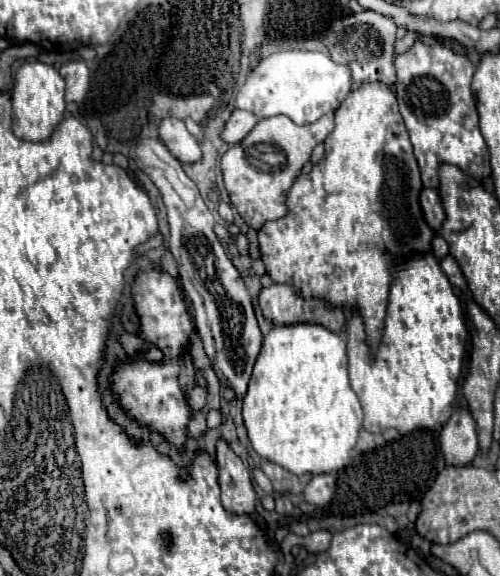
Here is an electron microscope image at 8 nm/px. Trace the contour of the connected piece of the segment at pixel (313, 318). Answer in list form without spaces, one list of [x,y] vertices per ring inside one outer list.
[[[274,283],[270,287],[262,287],[258,303],[264,319],[268,319],[272,325],[314,323],[338,333],[346,323],[346,315],[342,309],[328,309],[322,299],[306,301],[294,295],[294,289],[290,285]]]

